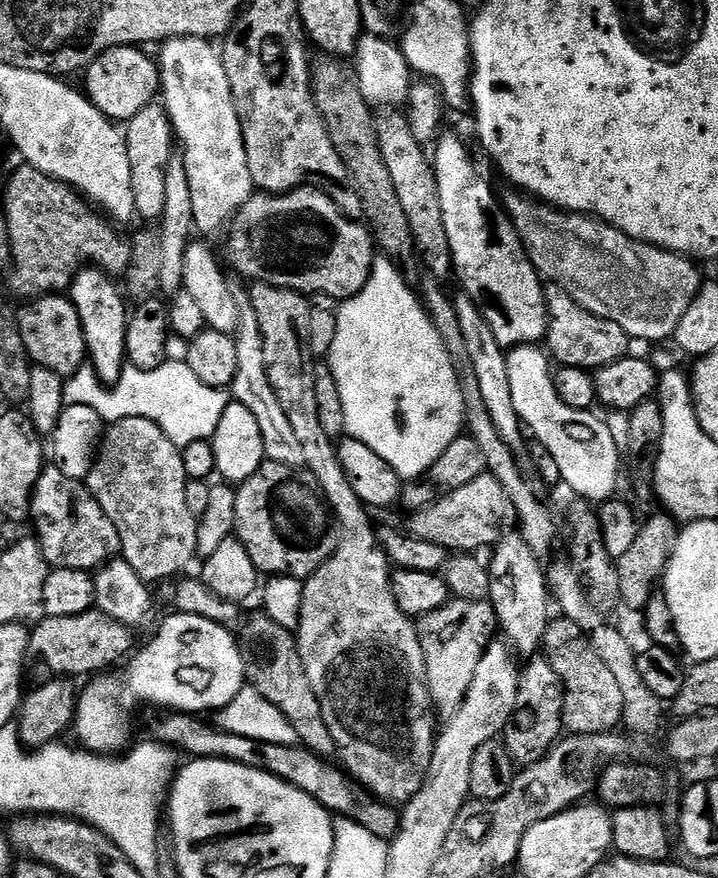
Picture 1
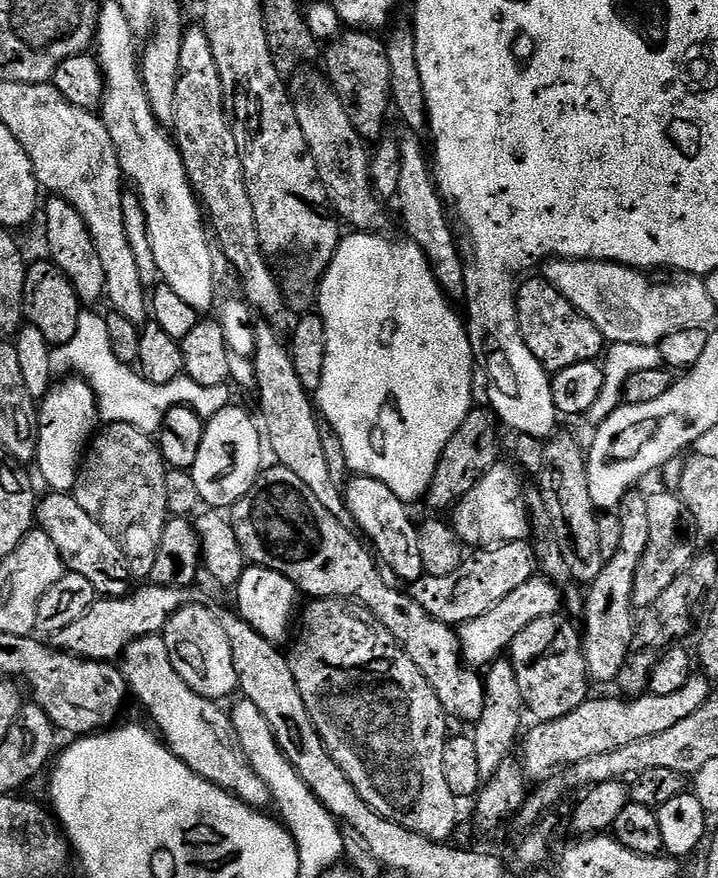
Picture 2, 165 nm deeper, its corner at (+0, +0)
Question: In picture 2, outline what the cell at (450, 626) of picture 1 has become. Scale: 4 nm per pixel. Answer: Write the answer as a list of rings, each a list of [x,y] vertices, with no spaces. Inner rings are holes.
[[[543,574],[532,576],[511,594],[506,594],[506,598],[498,602],[498,606],[486,610],[486,614],[478,618],[470,618],[470,622],[459,625],[460,654],[465,665],[476,670],[487,669],[509,651],[514,638],[518,638],[518,634],[522,634],[522,630],[526,630],[530,622],[538,622],[538,618],[543,616],[557,615],[561,611],[560,608],[562,592],[556,581],[549,580]]]

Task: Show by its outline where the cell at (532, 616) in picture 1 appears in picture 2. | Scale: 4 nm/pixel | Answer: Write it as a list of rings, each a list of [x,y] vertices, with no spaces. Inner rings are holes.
[[[511,659],[495,660],[487,669],[483,681],[484,709],[479,720],[475,721],[476,732],[471,733],[471,738],[478,753],[478,774],[481,781],[486,781],[492,779],[493,774],[498,770],[498,766],[502,766],[502,762],[508,760],[517,747],[518,737],[522,732],[520,712],[522,713],[524,708],[524,699],[522,699],[518,690],[518,678],[514,678]]]

